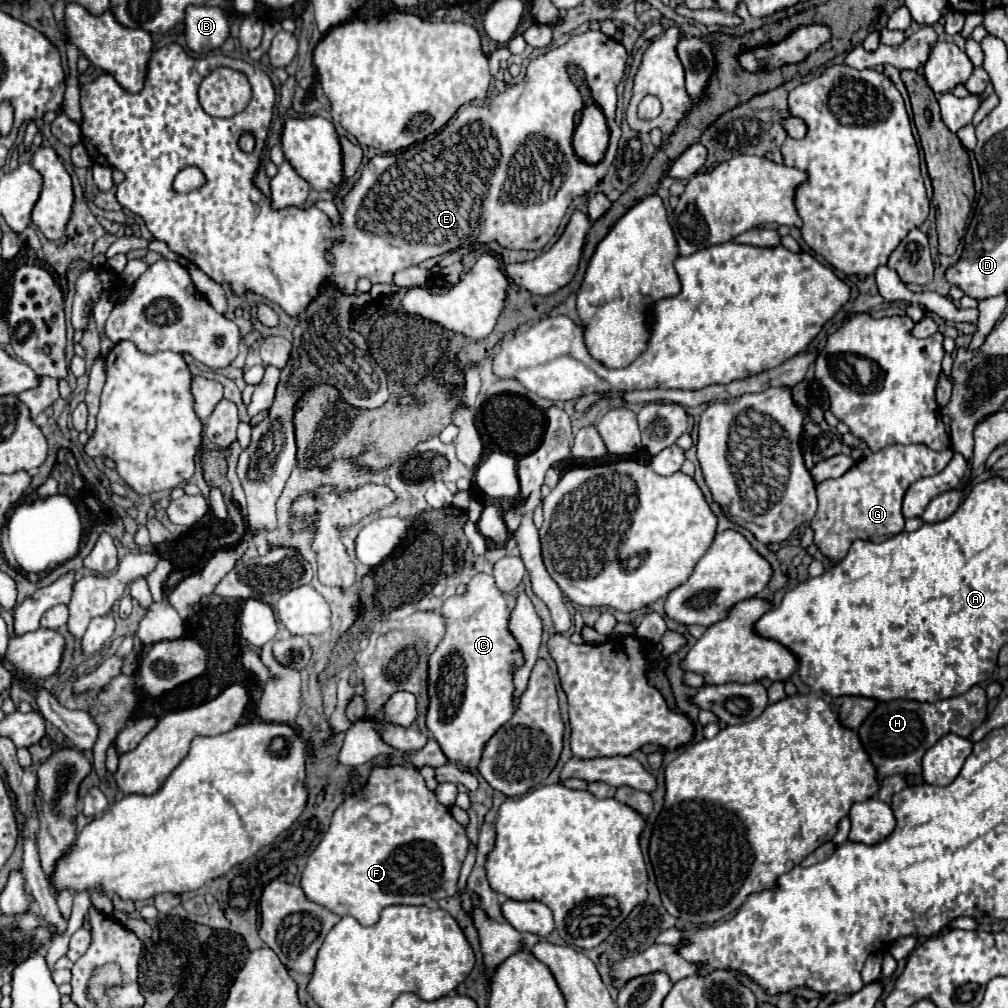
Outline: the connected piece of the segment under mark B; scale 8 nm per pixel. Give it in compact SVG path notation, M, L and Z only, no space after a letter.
M192 6L186 12L186 42L190 50L206 54L220 48L230 36L228 16L218 6Z

